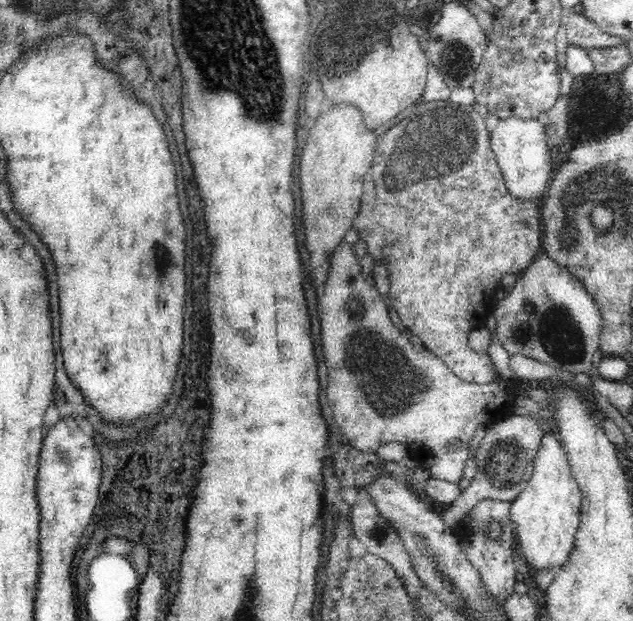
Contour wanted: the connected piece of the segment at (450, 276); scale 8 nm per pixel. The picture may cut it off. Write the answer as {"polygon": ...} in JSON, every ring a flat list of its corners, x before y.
{"polygon":[[440,101,436,109,426,111,424,115,416,117,406,117,398,125,390,127,384,134,377,136,377,145,374,151,372,167,365,173,363,181,363,194,361,197,361,208,354,218,351,227,354,227,360,235,360,239,366,243,368,255,372,255,376,261,386,261,388,271,390,271,390,306,396,309,398,316,402,320,404,327,408,329,408,335,413,339,420,337,423,347,436,354,446,365,450,367,462,380,474,382,475,384,490,383,495,376,496,369,491,357,472,350,468,346,468,335,474,329,486,326,486,321,495,308,496,293,501,286,500,279,504,275,514,273,520,275,521,272,533,263,540,251,540,206,532,200,520,200,520,198,510,193,506,181,502,177,500,166,498,165,495,153,491,148,491,137,484,133,482,129,482,117,480,123,472,119,470,113,474,108,458,107,460,109,460,119,456,113,450,113,450,101]]}

